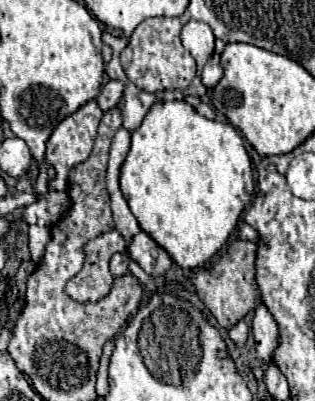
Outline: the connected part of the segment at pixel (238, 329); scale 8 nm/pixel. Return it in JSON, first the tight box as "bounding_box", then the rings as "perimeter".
{"bounding_box":[228,320,250,348],"perimeter":[[[240,320],[232,330],[228,330],[228,336],[230,336],[230,340],[234,340],[234,344],[238,346],[238,348],[242,348],[244,344],[246,344],[246,338],[248,338],[248,334],[250,334],[250,328],[248,328],[248,324],[244,322],[244,320]]]}

